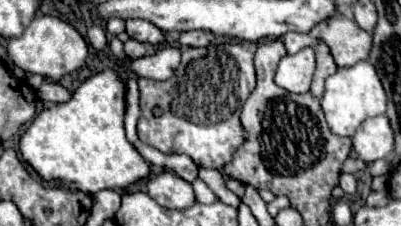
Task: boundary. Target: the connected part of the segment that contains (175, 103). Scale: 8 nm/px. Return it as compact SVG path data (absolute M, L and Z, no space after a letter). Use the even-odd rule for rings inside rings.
M228 42L220 46L210 44L206 48L182 48L182 62L170 80L166 82L156 82L148 78L138 80L140 110L142 110L138 120L138 138L144 144L150 144L164 154L172 154L172 152L186 154L200 168L222 170L232 160L234 150L238 150L238 146L246 140L246 130L242 130L242 124L240 124L240 110L256 84L252 58L254 54L236 42ZM156 104L164 108L164 114L160 118L152 116L152 108Z

